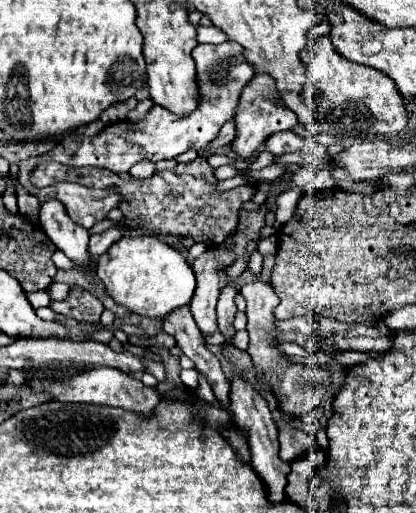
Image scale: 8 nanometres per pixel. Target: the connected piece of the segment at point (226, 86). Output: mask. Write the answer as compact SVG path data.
M225 41L221 45L209 45L201 43L193 49L193 59L197 65L197 87L199 87L199 105L195 111L191 111L185 117L177 117L175 113L167 111L161 105L153 105L153 109L147 113L143 121L139 121L141 127L133 127L131 121L117 121L103 129L99 135L73 135L65 141L61 141L51 153L41 155L39 159L55 159L59 163L67 165L93 165L93 167L105 167L113 173L129 171L133 163L141 159L175 159L179 153L187 149L203 149L213 141L229 119L235 117L235 109L239 103L239 95L243 87L253 77L255 69L245 59L243 47L235 41Z

